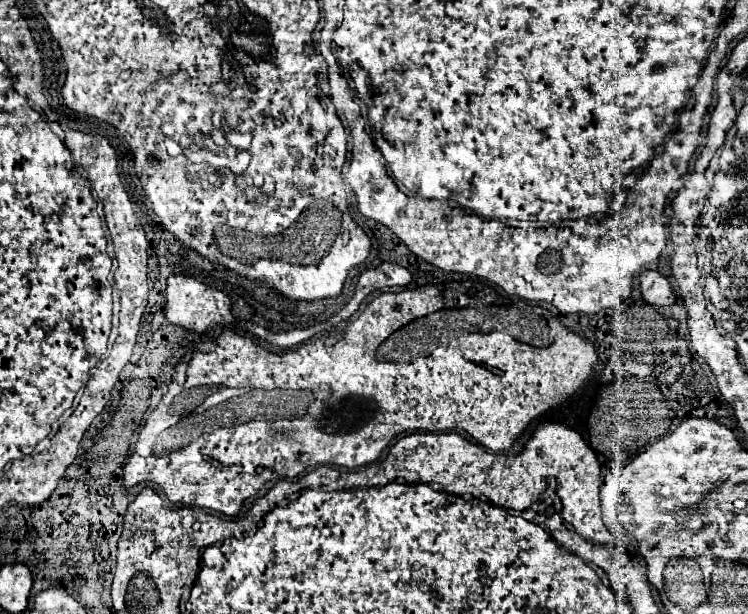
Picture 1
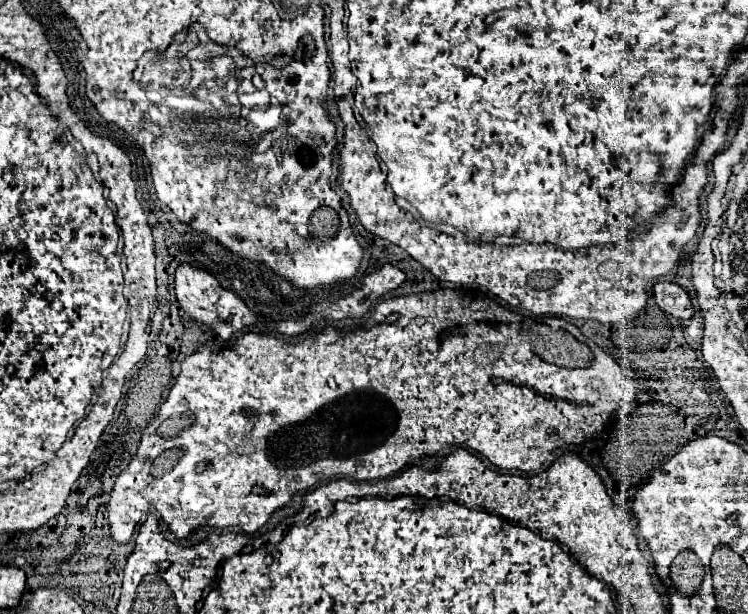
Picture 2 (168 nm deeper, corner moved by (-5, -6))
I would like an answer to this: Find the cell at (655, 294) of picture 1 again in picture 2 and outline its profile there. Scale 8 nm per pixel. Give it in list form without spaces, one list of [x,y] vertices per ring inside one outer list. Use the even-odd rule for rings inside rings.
[[[674,282],[654,284],[654,300],[666,314],[672,314],[676,318],[692,318],[694,314],[690,294],[680,284]]]

